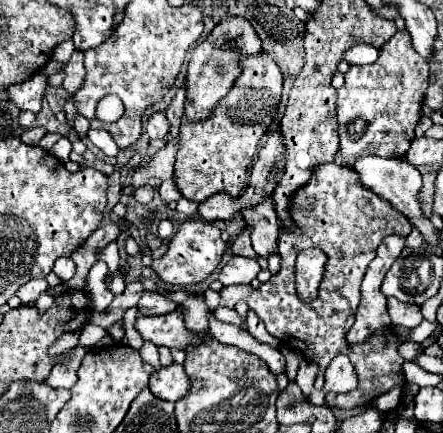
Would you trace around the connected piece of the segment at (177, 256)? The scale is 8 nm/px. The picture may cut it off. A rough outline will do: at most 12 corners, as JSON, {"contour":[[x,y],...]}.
{"contour":[[189,218],[151,268],[191,286],[217,268],[227,244],[215,224]]}

